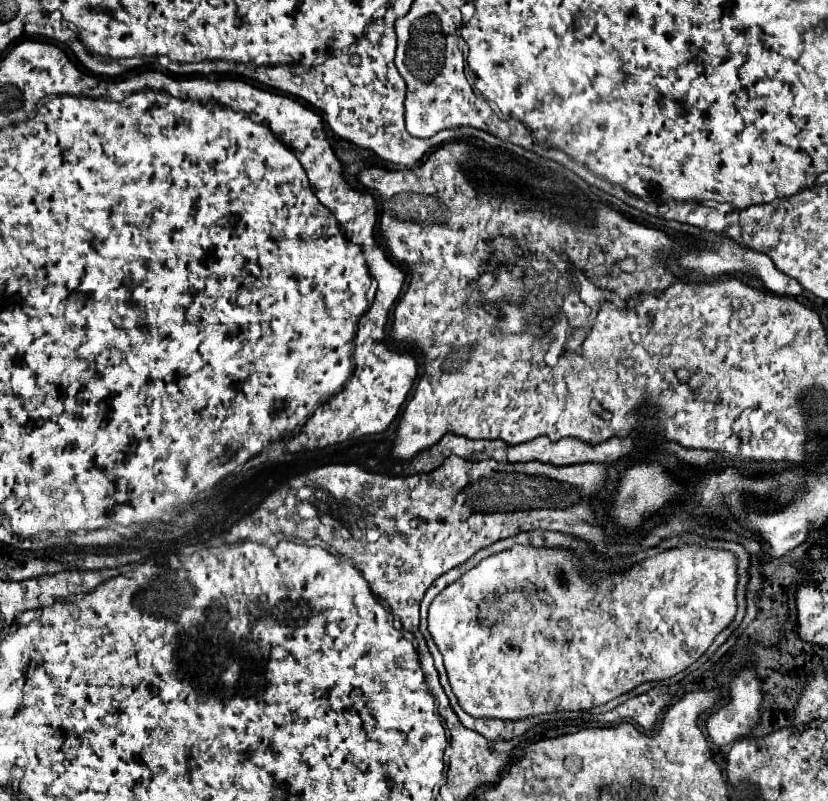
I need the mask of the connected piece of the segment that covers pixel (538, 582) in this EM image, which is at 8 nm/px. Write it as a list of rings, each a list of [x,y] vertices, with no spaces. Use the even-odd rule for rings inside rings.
[[[515,545],[507,551],[495,553],[487,559],[483,559],[477,567],[469,569],[463,573],[455,583],[447,585],[429,605],[429,633],[437,645],[437,649],[443,655],[447,677],[453,689],[453,695],[457,697],[461,709],[473,717],[487,717],[487,719],[525,719],[531,715],[541,715],[541,713],[555,713],[555,711],[579,711],[579,709],[591,709],[595,705],[603,705],[633,687],[647,683],[647,681],[659,681],[659,679],[669,679],[683,669],[687,669],[691,663],[695,663],[707,647],[713,643],[713,639],[731,623],[737,611],[737,601],[735,601],[735,585],[737,585],[737,561],[729,551],[719,551],[719,549],[707,549],[707,547],[697,547],[697,545],[685,545],[669,551],[661,551],[653,559],[645,559],[639,565],[633,565],[629,571],[619,573],[619,575],[607,575],[601,579],[581,579],[577,573],[579,559],[571,555],[571,551],[565,549],[535,549],[535,547],[523,547]],[[505,591],[517,591],[521,593],[519,601],[511,605],[505,613],[499,613],[499,619],[493,621],[491,625],[483,625],[479,619],[479,607],[483,601],[491,599],[493,605],[499,605],[499,597]]]

